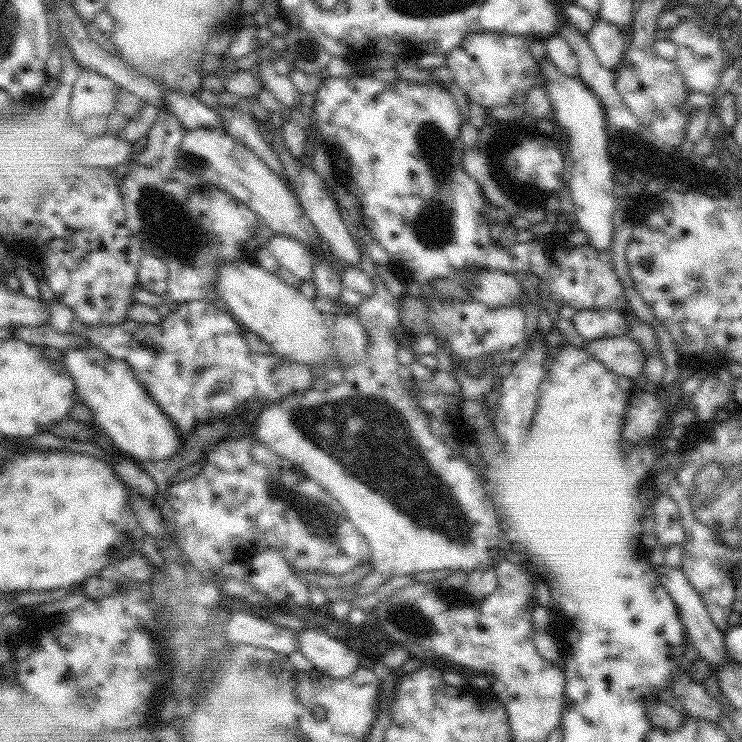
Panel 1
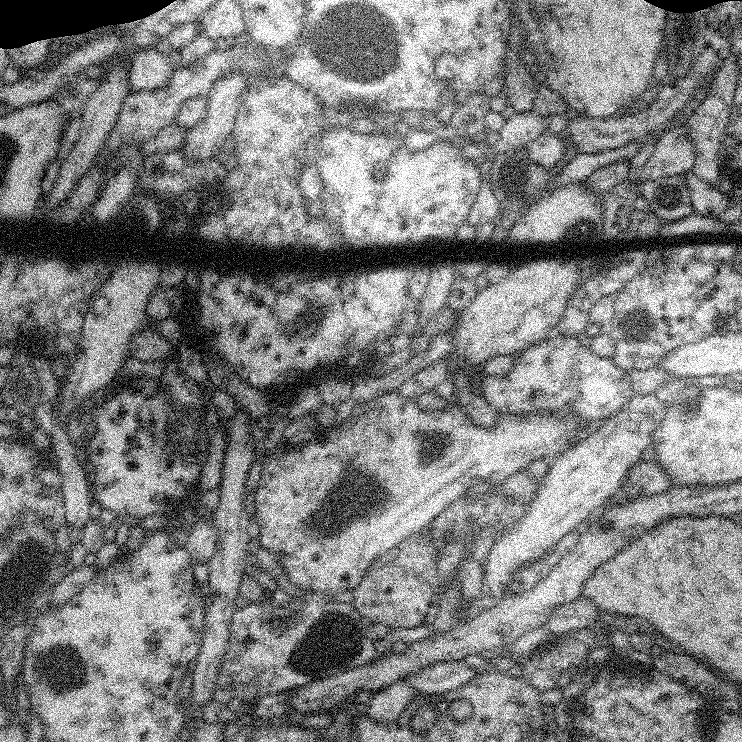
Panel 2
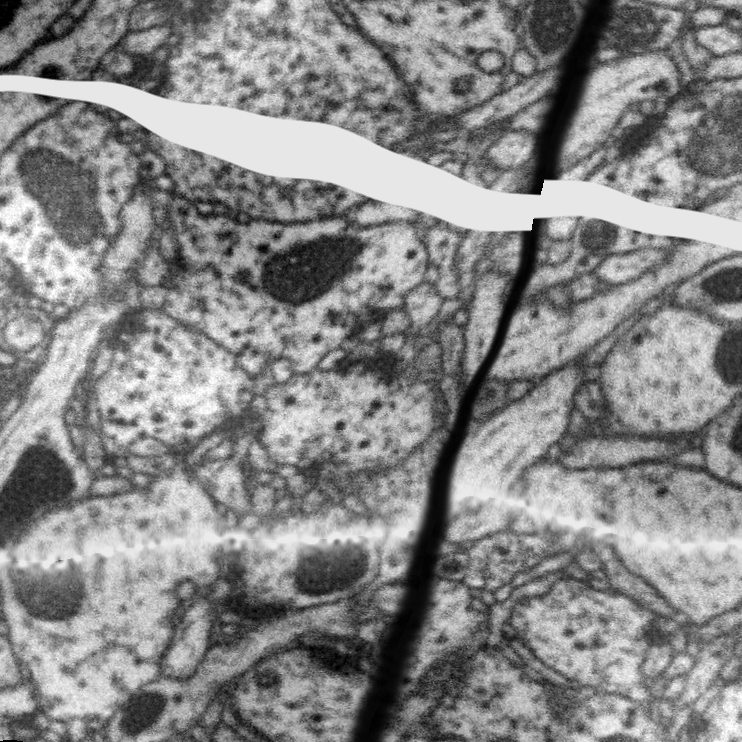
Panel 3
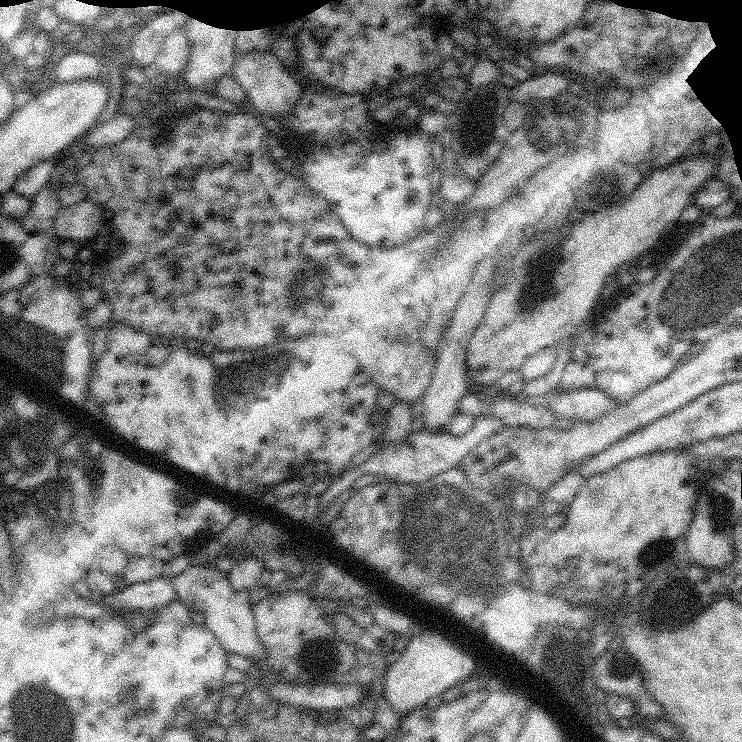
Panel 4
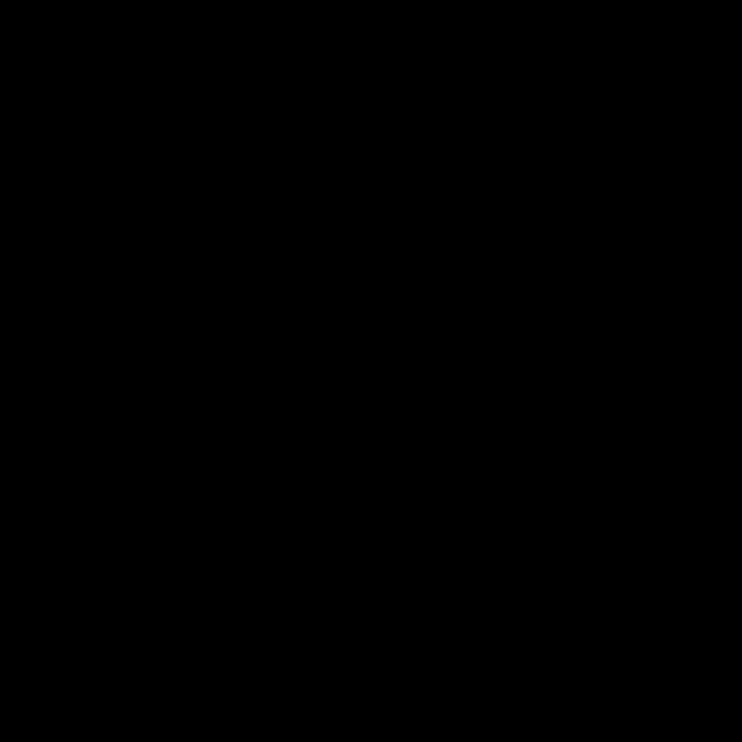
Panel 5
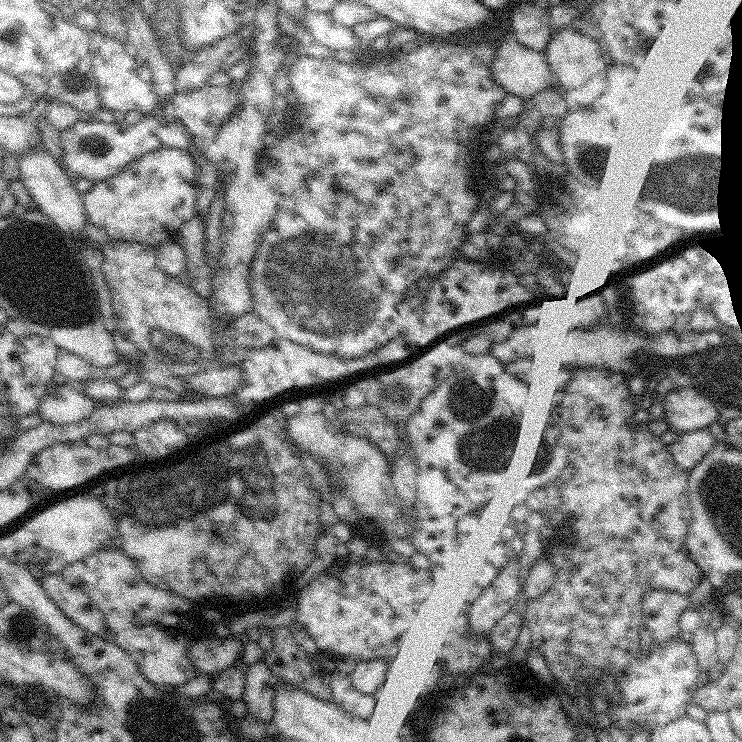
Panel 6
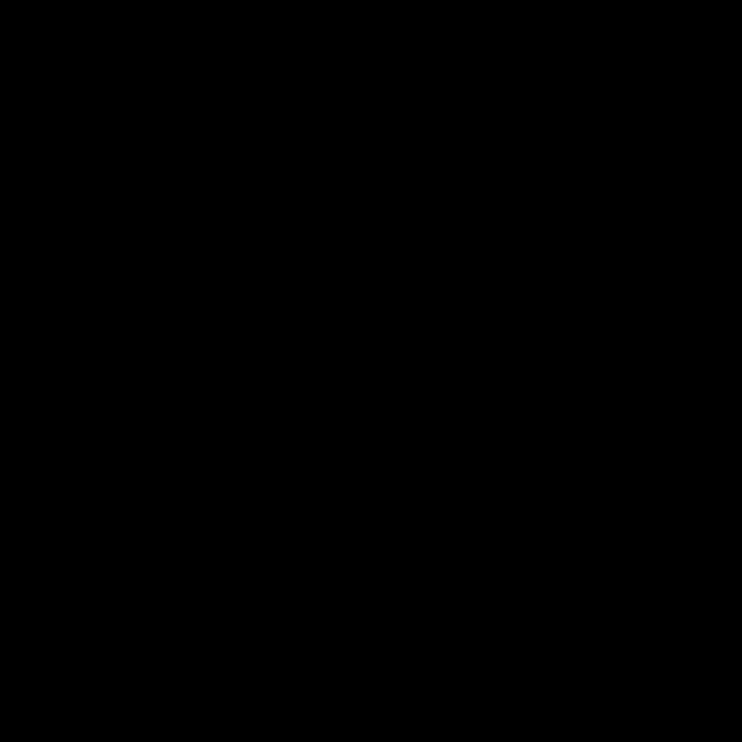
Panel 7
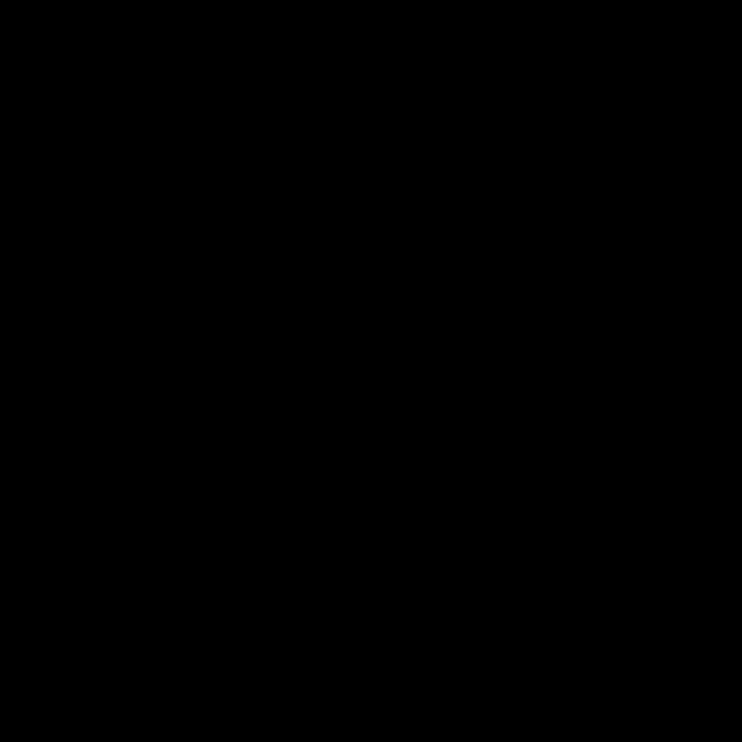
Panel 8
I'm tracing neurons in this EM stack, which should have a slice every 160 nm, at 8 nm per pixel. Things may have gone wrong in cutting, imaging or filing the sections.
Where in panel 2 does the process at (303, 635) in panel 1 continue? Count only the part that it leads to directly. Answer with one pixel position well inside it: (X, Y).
(386, 705)

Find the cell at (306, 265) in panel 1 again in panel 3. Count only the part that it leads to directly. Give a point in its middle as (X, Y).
(512, 151)

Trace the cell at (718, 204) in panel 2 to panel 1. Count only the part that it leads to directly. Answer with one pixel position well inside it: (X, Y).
(93, 95)

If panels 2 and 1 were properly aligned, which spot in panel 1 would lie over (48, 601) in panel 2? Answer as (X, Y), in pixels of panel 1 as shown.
(689, 584)

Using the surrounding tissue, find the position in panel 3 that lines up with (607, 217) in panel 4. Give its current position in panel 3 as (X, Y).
(638, 55)

